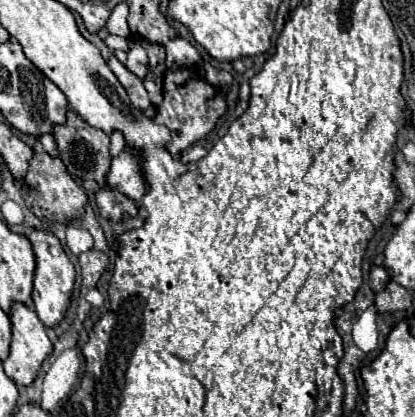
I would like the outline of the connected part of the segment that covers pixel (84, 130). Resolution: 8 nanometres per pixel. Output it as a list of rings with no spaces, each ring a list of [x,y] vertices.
[[[68,111],[66,113],[66,123],[64,125],[54,125],[54,137],[56,137],[56,145],[60,151],[60,159],[64,161],[66,169],[70,171],[70,175],[80,177],[82,181],[96,181],[98,185],[102,185],[106,181],[106,173],[110,169],[110,153],[108,153],[108,145],[110,145],[110,137],[106,131],[90,127],[78,113]]]

